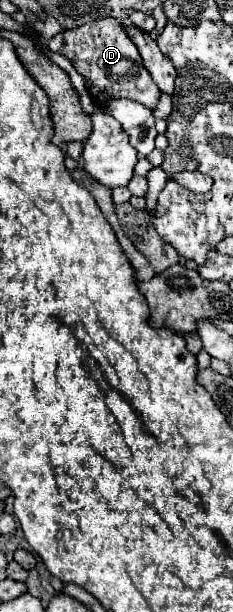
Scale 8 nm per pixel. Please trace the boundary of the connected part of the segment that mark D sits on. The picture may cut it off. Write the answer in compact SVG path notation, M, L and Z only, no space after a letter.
M104 17L98 21L90 21L78 29L62 31L48 41L48 49L52 53L60 53L66 59L70 59L74 69L84 77L94 105L100 109L108 103L108 99L120 99L120 97L138 101L148 109L154 109L160 99L160 89L156 87L150 73L142 65L140 53L132 43L132 39L126 35L122 21Z

